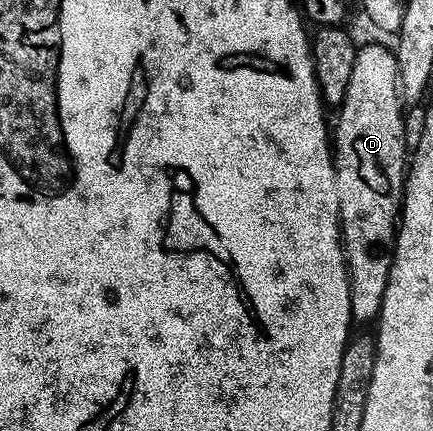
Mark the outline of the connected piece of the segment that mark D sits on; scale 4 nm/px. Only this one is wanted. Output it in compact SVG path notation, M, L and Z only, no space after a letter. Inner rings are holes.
M361 45L344 103L338 108L340 119L334 122L340 237L348 261L352 316L357 323L372 324L379 319L392 267L406 181L403 108L395 53L389 47Z

